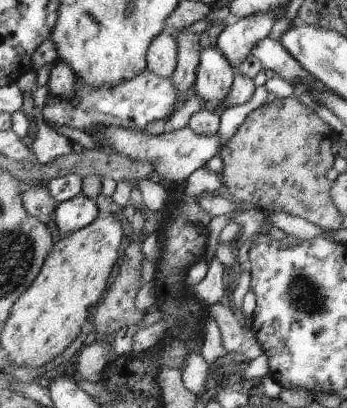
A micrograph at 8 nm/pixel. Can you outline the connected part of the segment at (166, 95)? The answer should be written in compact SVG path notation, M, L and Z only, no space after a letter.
M145 70L134 79L125 81L116 87L90 89L76 77L77 91L75 102L69 103L61 98L48 94L48 98L41 115L46 124L71 126L76 130L83 130L87 134L101 131L103 126L119 126L142 130L152 120L168 120L174 112L177 90L171 78L156 76L156 73Z

